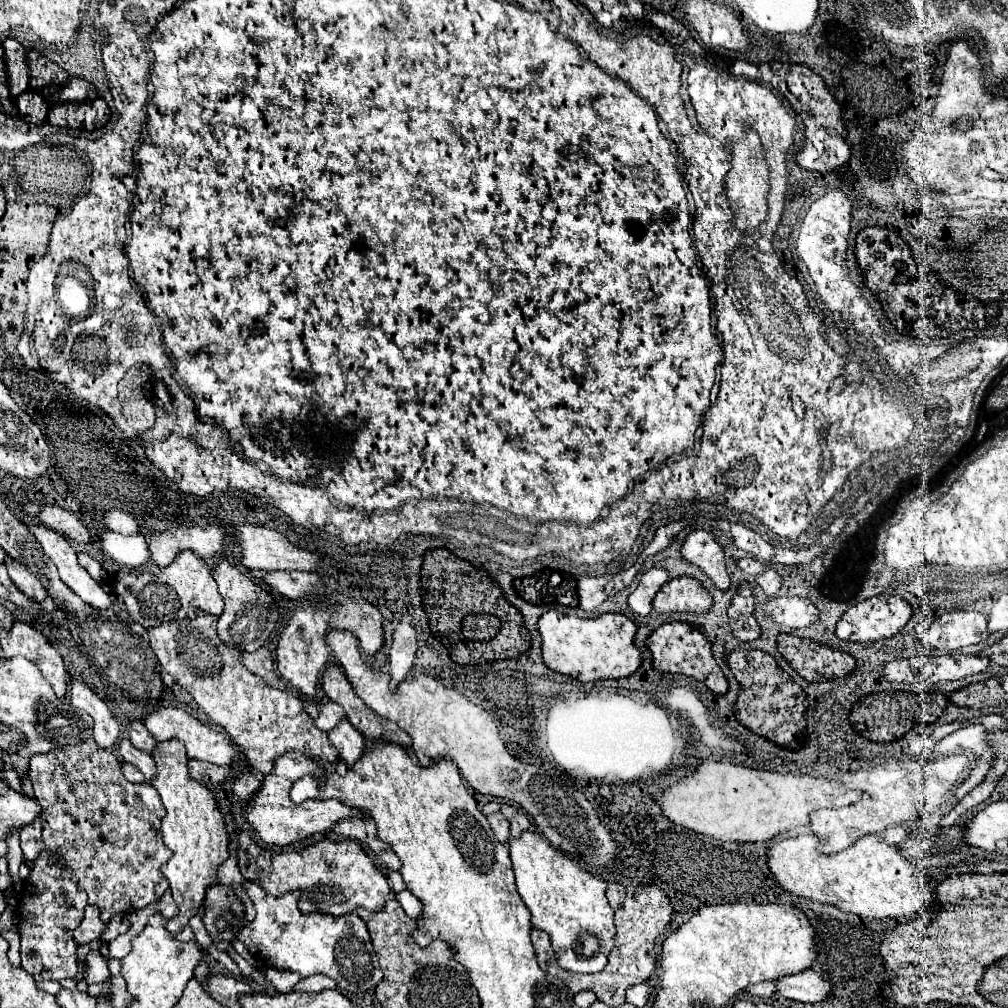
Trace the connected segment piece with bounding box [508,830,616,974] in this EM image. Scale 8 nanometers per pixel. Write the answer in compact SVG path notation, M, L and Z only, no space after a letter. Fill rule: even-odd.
M526 830L520 838L510 838L508 846L510 846L512 864L514 864L518 894L522 896L524 904L528 906L532 914L532 926L544 930L550 936L550 944L556 954L558 966L570 972L580 972L580 974L602 972L608 962L608 954L614 948L614 936L616 936L614 910L610 908L606 900L606 882L582 870L576 860L572 860L570 856L550 846L542 834Z

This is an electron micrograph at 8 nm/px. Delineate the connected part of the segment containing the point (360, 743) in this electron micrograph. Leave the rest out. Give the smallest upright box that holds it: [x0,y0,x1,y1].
[328,720,366,766]

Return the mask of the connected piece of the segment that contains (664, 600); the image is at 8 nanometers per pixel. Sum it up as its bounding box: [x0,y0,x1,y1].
[652,578,712,614]

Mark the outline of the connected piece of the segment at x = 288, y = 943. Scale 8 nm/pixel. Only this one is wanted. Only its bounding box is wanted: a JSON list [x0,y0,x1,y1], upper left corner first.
[236,882,382,994]

